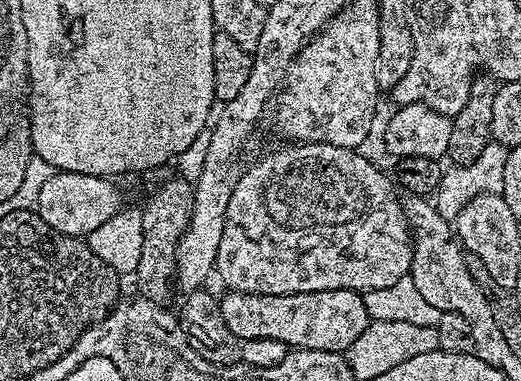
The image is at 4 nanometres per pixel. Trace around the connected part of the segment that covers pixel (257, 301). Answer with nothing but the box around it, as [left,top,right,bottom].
[220,290,370,354]

